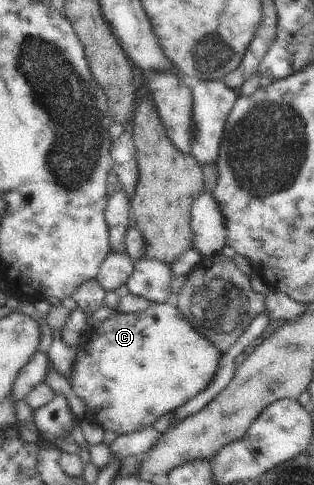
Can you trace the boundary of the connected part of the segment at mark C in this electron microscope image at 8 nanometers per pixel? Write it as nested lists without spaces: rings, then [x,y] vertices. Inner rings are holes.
[[[152,303],[140,314],[114,313],[93,334],[82,338],[74,364],[72,388],[87,402],[84,420],[95,422],[120,435],[150,428],[166,414],[177,412],[210,388],[222,370],[225,353],[199,331],[173,303]]]

